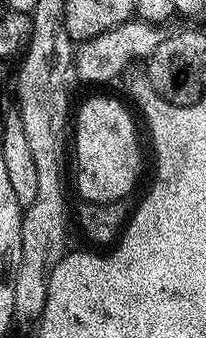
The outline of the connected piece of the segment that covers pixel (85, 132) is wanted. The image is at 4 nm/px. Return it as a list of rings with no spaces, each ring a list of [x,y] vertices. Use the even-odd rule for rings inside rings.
[[[96,94],[74,114],[76,190],[85,202],[117,202],[131,195],[140,178],[140,138],[132,114],[116,98]]]

